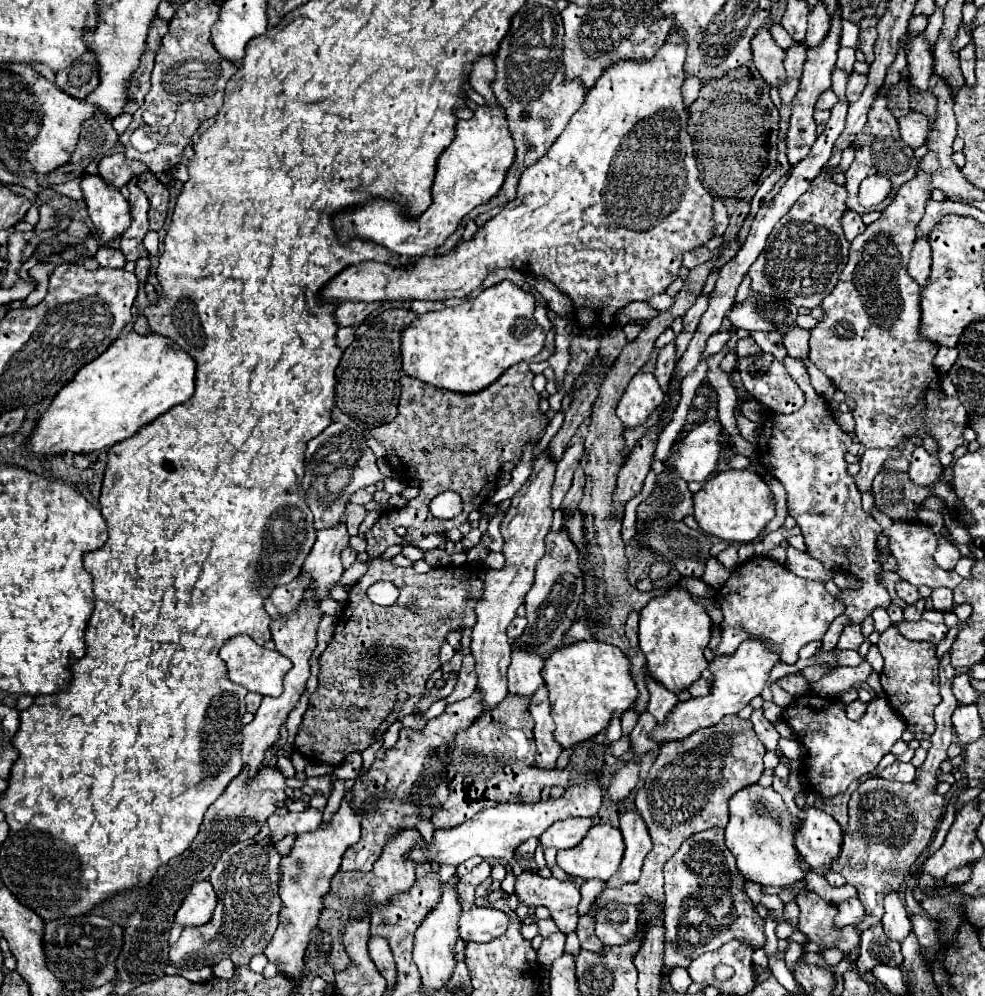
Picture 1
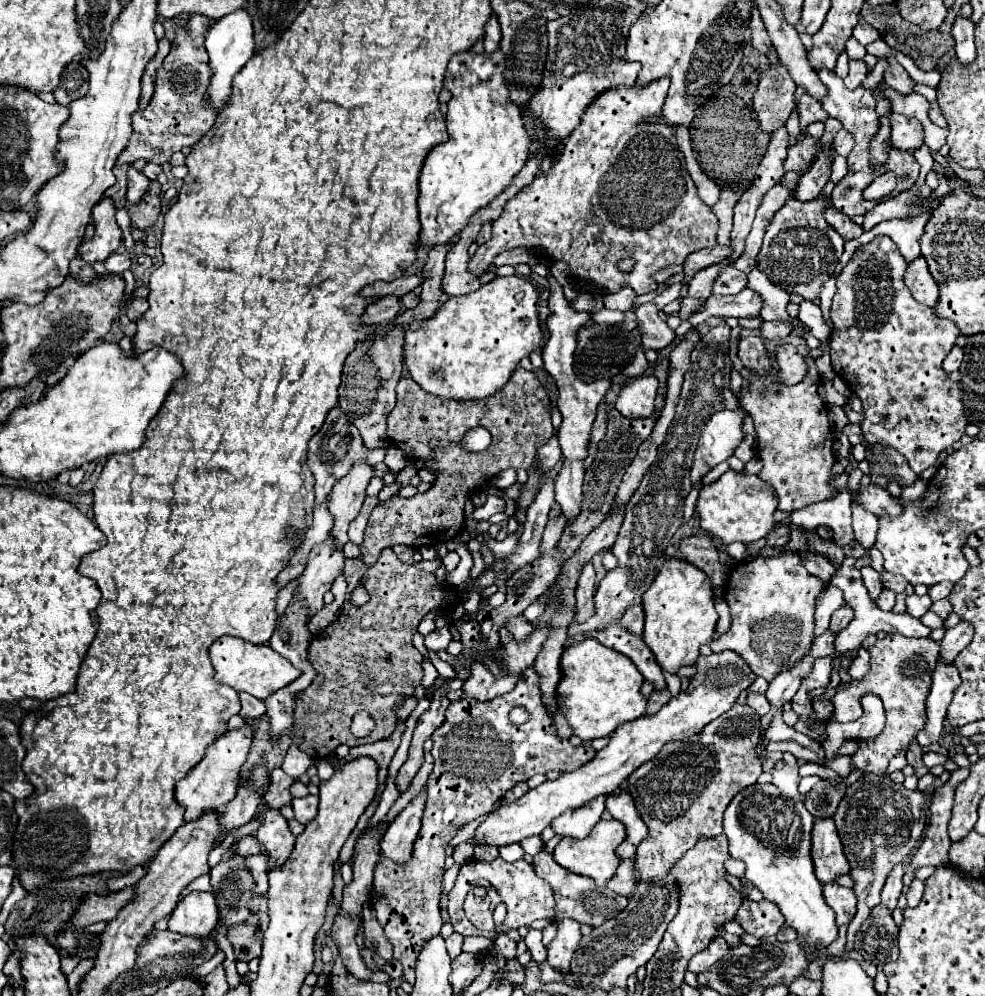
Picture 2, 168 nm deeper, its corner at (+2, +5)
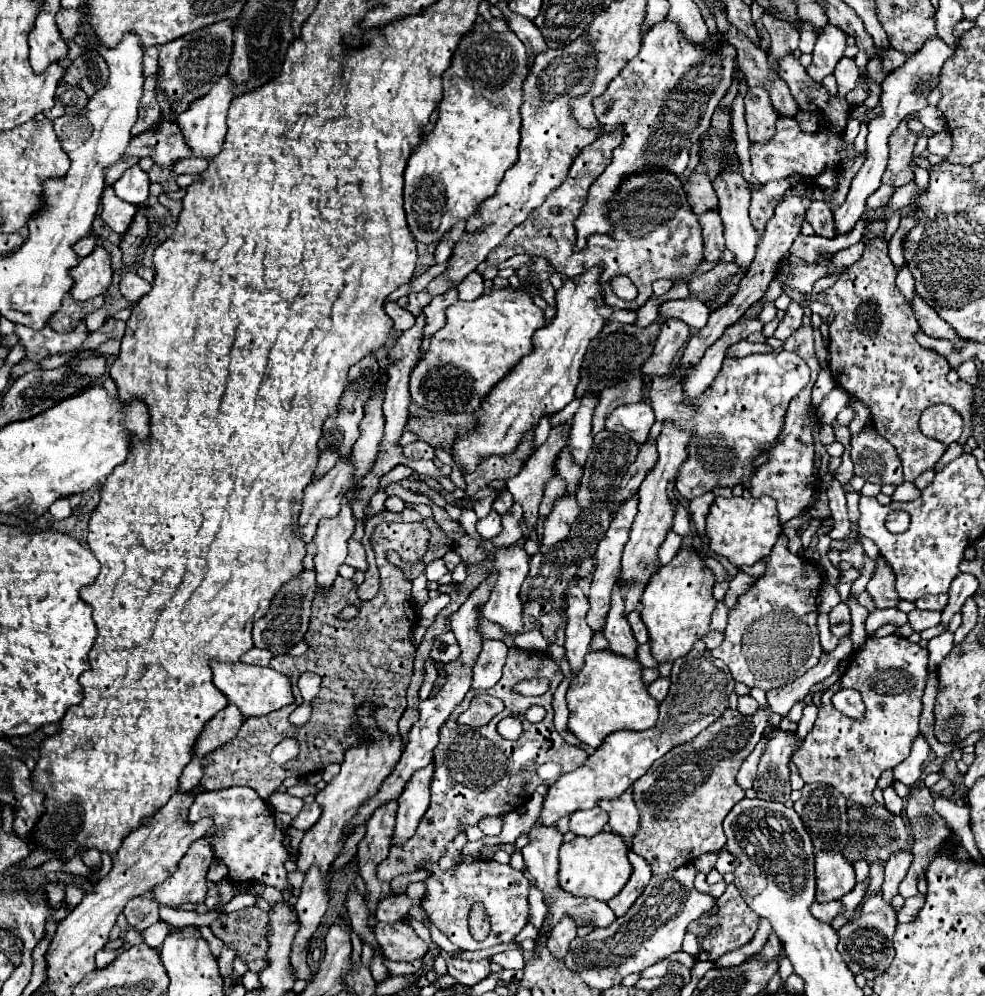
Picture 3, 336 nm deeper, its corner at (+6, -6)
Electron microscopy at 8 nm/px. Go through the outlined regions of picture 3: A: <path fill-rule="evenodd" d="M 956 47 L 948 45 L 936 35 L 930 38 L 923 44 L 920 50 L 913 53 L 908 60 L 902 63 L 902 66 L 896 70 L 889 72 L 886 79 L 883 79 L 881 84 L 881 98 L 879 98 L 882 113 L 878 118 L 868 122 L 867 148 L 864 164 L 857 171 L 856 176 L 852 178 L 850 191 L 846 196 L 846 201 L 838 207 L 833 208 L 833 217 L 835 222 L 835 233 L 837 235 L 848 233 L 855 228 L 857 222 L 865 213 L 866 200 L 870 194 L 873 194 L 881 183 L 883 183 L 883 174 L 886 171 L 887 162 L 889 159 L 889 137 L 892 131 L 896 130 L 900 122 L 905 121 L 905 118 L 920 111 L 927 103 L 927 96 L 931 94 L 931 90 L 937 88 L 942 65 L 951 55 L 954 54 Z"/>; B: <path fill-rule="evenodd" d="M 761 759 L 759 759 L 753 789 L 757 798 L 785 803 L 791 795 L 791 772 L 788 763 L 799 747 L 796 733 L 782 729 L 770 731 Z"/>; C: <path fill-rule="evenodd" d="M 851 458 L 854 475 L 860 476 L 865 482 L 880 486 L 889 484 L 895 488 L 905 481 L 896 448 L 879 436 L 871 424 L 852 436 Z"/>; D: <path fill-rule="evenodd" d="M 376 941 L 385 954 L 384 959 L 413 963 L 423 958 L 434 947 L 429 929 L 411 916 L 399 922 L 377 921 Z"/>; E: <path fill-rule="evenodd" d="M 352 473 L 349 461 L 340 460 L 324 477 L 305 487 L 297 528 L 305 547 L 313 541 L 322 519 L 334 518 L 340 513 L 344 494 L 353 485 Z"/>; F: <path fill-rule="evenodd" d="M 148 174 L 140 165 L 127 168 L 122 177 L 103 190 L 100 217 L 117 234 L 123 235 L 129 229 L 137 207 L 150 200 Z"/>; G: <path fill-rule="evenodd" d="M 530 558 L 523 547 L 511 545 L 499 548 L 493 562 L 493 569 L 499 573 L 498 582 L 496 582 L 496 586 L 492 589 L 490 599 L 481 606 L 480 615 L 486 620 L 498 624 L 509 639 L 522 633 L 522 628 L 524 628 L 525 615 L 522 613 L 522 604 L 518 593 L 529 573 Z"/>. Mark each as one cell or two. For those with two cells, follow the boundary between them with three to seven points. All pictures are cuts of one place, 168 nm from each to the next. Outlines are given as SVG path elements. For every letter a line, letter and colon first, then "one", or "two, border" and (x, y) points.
A: one
B: one
C: one
D: two, border (403, 921), (413, 929), (429, 950)
E: one
F: two, border (113, 185), (114, 192), (121, 199), (136, 207)
G: one

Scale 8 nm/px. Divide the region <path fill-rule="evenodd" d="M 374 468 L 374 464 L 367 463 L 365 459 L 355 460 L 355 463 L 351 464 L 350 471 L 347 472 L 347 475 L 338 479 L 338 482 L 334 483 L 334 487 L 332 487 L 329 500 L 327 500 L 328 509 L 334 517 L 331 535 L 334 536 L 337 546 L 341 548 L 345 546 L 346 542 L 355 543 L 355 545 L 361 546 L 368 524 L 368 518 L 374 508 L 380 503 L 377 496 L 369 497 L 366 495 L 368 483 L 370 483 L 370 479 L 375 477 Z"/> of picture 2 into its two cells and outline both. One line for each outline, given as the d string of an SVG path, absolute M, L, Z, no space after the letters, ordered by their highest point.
M355 460L351 464L347 475L334 483L330 492L328 509L334 517L334 525L331 535L334 536L337 546L343 548L348 539L348 528L364 504L366 488L370 479L374 476L374 464L367 463L367 460Z
M377 496L365 497L364 504L362 504L360 511L358 512L358 516L356 516L349 525L347 531L349 542L361 546L363 543L365 529L368 524L368 518L379 503L380 500Z

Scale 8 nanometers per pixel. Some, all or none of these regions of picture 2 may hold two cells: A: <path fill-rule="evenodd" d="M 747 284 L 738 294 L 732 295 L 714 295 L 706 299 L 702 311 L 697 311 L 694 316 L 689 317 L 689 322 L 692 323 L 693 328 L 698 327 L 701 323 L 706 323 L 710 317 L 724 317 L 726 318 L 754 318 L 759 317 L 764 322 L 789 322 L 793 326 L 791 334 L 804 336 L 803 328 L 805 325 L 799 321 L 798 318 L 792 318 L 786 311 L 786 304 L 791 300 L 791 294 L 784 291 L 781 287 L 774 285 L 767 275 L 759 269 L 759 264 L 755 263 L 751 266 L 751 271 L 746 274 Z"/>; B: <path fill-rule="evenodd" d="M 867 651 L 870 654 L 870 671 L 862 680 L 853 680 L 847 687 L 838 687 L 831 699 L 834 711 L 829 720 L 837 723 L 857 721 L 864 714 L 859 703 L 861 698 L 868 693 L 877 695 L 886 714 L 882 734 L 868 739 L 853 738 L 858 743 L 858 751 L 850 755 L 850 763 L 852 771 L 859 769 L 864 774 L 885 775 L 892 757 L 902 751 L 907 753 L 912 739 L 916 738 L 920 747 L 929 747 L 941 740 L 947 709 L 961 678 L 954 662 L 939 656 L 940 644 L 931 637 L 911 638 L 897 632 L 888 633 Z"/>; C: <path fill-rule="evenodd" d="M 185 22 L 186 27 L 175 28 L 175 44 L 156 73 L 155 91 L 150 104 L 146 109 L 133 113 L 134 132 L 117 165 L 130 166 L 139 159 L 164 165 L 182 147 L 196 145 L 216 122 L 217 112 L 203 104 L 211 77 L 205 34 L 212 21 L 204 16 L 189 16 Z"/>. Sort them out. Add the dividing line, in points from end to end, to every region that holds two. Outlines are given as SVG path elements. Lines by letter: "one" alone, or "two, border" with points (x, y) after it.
A: two, border (746, 287), (750, 288), (761, 300), (759, 315)
B: two, border (939, 656), (933, 668), (929, 692), (925, 698), (925, 722), (915, 734), (916, 737)
C: one

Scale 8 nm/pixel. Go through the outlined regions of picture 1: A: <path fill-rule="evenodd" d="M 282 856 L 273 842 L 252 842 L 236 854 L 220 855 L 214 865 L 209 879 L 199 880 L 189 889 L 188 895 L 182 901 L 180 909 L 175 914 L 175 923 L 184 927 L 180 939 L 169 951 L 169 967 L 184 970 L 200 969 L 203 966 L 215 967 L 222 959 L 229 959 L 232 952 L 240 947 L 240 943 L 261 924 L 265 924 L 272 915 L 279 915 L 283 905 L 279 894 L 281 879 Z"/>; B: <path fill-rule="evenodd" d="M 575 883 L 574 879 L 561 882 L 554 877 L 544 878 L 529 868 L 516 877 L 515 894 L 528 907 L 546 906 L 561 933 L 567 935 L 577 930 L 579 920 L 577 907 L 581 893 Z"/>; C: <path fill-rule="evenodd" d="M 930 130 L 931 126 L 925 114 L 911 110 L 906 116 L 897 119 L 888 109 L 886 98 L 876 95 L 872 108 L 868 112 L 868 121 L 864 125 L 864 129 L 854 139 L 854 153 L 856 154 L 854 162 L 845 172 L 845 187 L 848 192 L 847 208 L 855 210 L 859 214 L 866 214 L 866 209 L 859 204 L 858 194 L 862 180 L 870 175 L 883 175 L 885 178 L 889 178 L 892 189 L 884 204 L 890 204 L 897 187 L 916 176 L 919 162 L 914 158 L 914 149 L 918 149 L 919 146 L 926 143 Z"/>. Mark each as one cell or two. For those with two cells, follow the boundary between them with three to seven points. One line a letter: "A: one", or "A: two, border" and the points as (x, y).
A: two, border (209, 878), (216, 896), (215, 906), (209, 920), (199, 925), (184, 927)
B: one
C: two, border (898, 119), (899, 136), (913, 149)

